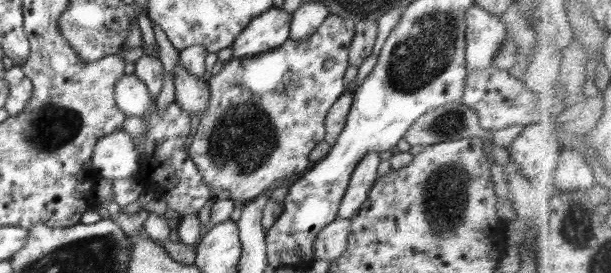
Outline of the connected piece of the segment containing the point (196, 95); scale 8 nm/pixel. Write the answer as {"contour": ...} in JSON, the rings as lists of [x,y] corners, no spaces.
{"contour":[[[177,63],[175,69],[175,97],[176,102],[189,116],[198,114],[202,117],[208,108],[210,90],[208,82],[187,73],[187,70]]]}

